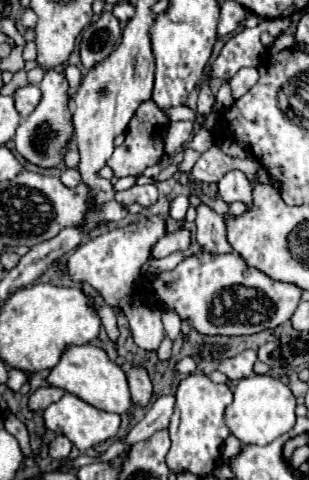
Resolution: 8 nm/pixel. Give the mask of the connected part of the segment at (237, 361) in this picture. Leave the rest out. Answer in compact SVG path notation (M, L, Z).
M244 350L234 358L226 358L218 364L218 372L224 372L230 380L240 380L252 374L252 366L258 360L256 350Z

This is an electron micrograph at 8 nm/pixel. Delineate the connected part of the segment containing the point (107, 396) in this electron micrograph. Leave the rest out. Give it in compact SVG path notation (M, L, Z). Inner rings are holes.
M92 344L68 348L68 352L64 352L64 356L56 364L56 368L52 368L48 382L50 382L50 386L64 388L66 392L82 398L84 402L88 402L104 412L126 414L134 408L124 370L120 366L116 366L112 360L108 360L108 356L102 348L96 348Z

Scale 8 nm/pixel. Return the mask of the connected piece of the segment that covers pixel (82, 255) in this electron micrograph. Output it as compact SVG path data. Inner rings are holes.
M150 216L146 220L128 224L124 228L114 228L104 234L90 238L88 242L80 244L76 252L66 262L66 276L72 282L86 282L90 284L106 304L112 308L122 308L134 294L134 284L140 272L140 264L150 258L150 246L158 242L166 234L166 222L160 216Z

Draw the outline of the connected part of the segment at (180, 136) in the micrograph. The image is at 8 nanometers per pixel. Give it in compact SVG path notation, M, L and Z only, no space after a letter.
M184 122L170 124L166 140L164 140L166 154L174 154L174 152L182 150L182 146L190 140L190 134L192 134L192 124L184 124Z

